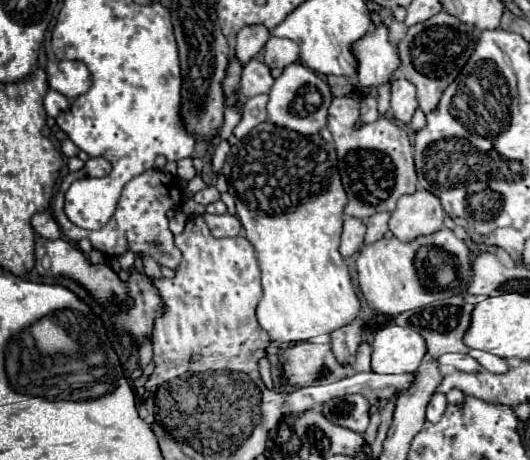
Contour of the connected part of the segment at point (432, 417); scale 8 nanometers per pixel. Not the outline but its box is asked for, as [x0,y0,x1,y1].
[426,393,446,423]

